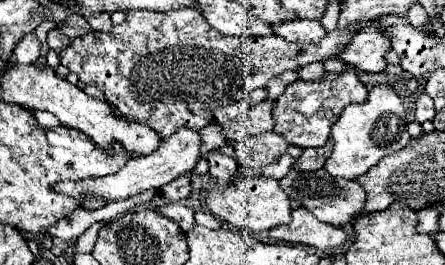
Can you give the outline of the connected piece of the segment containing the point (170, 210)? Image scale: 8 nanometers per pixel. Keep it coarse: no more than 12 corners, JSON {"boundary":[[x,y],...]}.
{"boundary":[[179,202],[155,208],[161,216],[177,222],[183,230],[195,226],[193,210]]}

